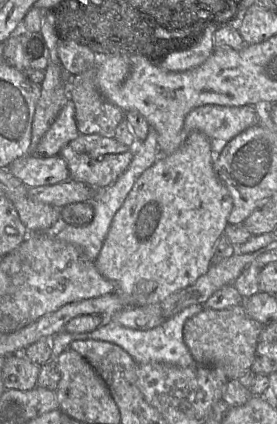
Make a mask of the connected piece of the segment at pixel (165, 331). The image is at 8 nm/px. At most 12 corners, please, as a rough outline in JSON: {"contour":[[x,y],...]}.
{"contour":[[195,304],[142,331],[113,318],[88,333],[65,330],[52,339],[53,359],[76,340],[119,345],[138,365],[199,366],[184,343]]}

